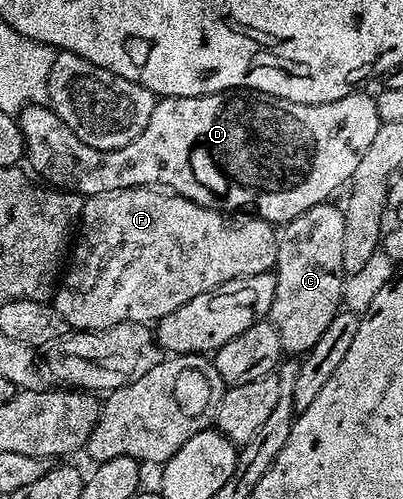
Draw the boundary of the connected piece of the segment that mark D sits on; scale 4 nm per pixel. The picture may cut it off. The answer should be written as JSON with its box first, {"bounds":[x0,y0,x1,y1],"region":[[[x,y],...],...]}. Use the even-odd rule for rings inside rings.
{"bounds":[18,91,381,223],"region":[[[229,91],[226,93],[211,93],[205,97],[162,97],[157,100],[154,107],[154,115],[150,119],[150,123],[146,127],[146,131],[142,131],[142,135],[134,143],[130,143],[121,149],[95,149],[90,147],[90,143],[82,143],[82,139],[78,139],[78,135],[74,135],[74,131],[70,131],[70,127],[66,127],[66,123],[55,109],[47,104],[28,105],[27,108],[19,110],[18,120],[20,122],[20,130],[24,136],[24,148],[26,150],[26,161],[32,164],[31,172],[33,174],[41,173],[45,177],[49,186],[55,187],[60,191],[67,191],[72,195],[81,195],[85,198],[101,197],[103,193],[120,193],[123,189],[151,189],[153,187],[163,187],[165,190],[171,191],[177,197],[185,197],[194,203],[198,203],[207,209],[217,208],[216,193],[220,196],[219,204],[225,210],[228,209],[245,209],[245,214],[251,215],[253,218],[266,221],[269,223],[287,223],[298,219],[306,211],[310,211],[310,207],[315,205],[323,205],[332,197],[340,188],[347,186],[352,180],[352,176],[358,171],[358,165],[362,163],[362,157],[366,155],[366,151],[372,143],[374,137],[378,135],[381,127],[381,119],[378,115],[378,107],[376,106],[375,96],[360,93],[364,91],[354,91],[350,95],[346,95],[337,101],[330,103],[322,103],[321,105],[307,105],[306,103],[294,103],[290,99],[282,99],[275,97],[269,93],[254,93],[251,91]]]}

